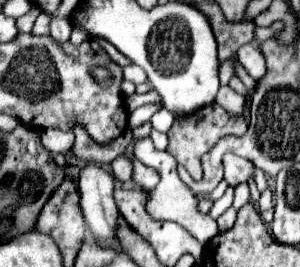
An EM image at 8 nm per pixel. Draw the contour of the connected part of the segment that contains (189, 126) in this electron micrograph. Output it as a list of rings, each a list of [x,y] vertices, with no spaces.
[[[212,103],[206,105],[204,109],[188,115],[188,117],[176,117],[172,129],[168,131],[168,151],[180,165],[186,167],[186,171],[192,175],[192,179],[202,179],[202,163],[200,157],[204,153],[208,153],[222,137],[226,135],[244,135],[246,133],[246,121],[244,117],[240,117],[240,121],[232,121],[232,117],[228,117],[228,113],[224,113],[224,109],[220,109],[220,105]]]

